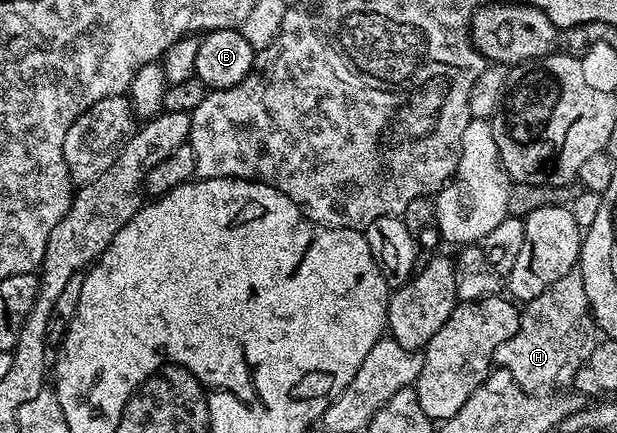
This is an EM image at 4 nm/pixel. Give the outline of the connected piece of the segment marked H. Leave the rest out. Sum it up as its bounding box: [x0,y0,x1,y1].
[493,270,598,394]

